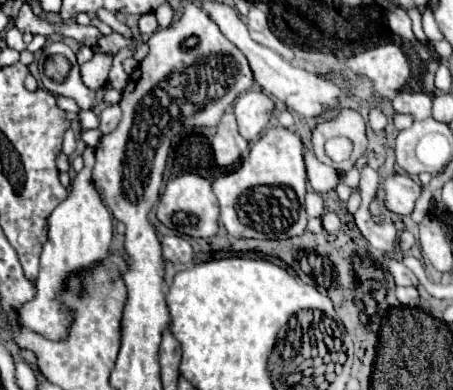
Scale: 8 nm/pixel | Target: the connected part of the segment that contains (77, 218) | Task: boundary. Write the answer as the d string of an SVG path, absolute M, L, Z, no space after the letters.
M86 147L82 157L84 157L84 167L72 179L68 197L52 211L52 215L48 219L48 223L50 223L48 239L42 247L40 273L38 273L38 279L36 279L38 293L36 293L34 301L26 303L20 311L20 315L18 315L20 321L28 329L32 329L32 331L36 331L36 333L40 333L48 339L64 339L66 327L70 323L68 311L58 301L58 291L62 289L64 279L74 271L90 269L100 259L106 259L108 249L110 249L110 241L112 241L112 213L102 203L102 197L92 183L94 149Z

